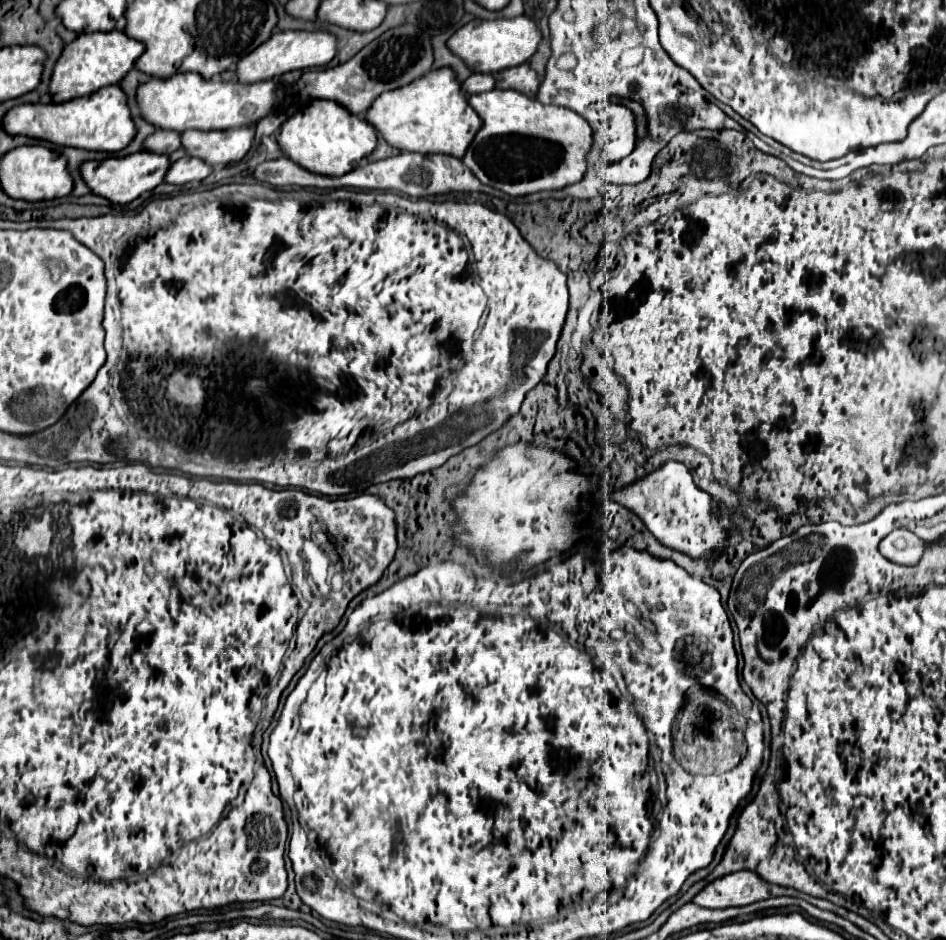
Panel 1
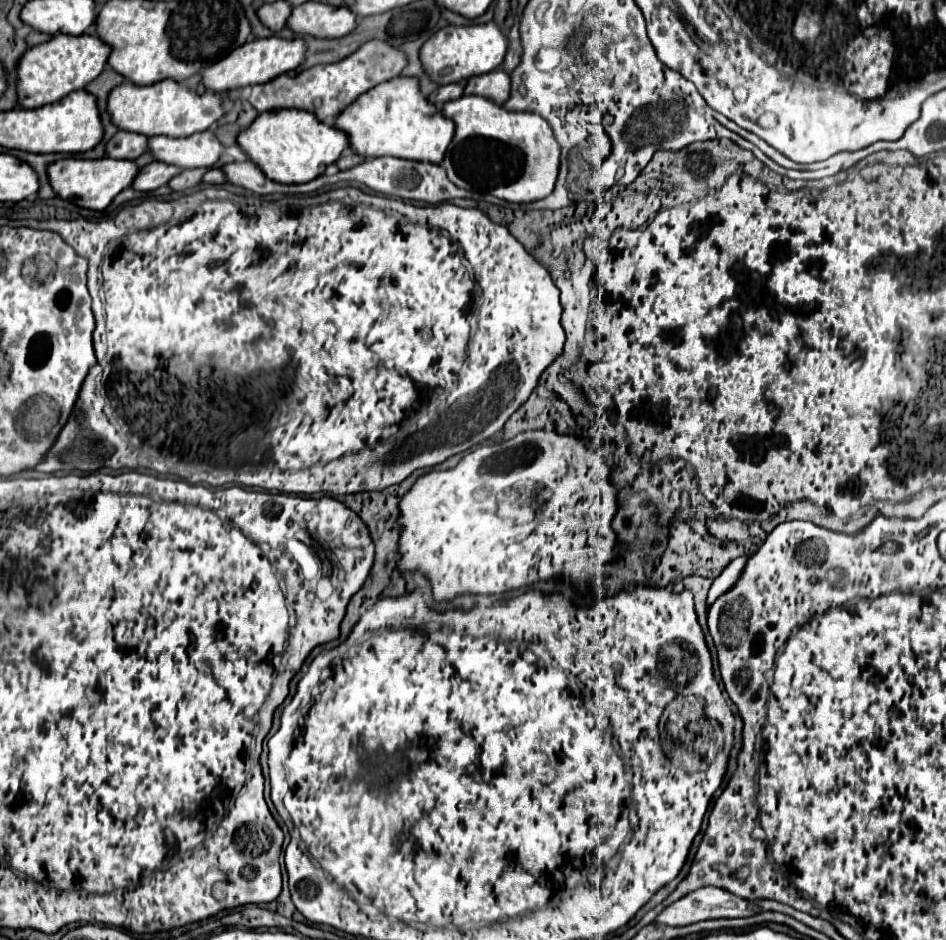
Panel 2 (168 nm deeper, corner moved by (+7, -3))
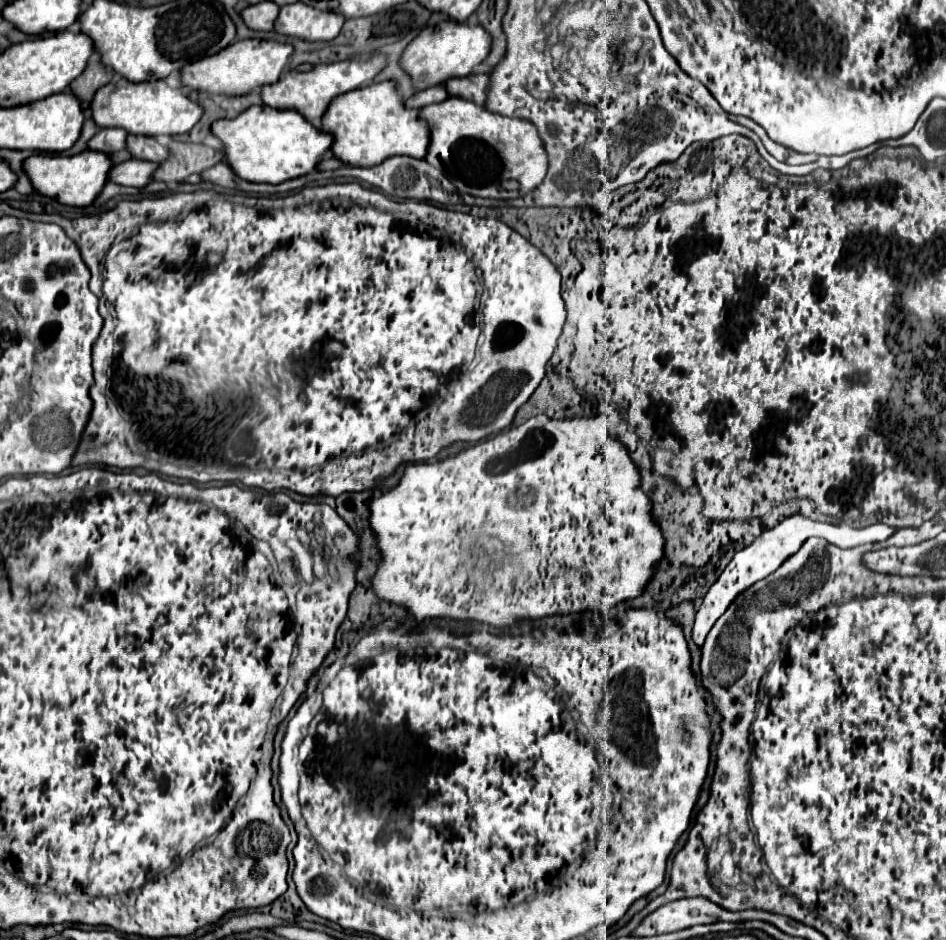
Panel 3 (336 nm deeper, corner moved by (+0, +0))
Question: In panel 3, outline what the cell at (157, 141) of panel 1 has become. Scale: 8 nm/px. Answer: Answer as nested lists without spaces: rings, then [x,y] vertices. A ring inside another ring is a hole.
[[[100,129],[90,141],[88,147],[92,151],[102,151],[102,153],[116,153],[126,149],[126,137],[128,133],[124,129]]]

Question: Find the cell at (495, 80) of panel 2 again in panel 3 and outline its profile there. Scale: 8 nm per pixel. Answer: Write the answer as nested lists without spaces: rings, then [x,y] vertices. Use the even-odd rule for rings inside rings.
[[[470,75],[446,81],[446,89],[450,95],[474,101],[478,105],[484,105],[488,95],[488,85],[490,85],[490,75]]]

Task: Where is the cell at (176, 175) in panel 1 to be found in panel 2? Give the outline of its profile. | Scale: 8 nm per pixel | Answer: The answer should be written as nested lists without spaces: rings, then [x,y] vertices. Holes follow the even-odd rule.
[[[151,162],[143,168],[139,168],[137,176],[131,182],[131,188],[139,190],[139,192],[153,192],[159,186],[165,186],[177,172],[181,172],[181,168],[175,168],[175,166],[169,166],[163,162]]]

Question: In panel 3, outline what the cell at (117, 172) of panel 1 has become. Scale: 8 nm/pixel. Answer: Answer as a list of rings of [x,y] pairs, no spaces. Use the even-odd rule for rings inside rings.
[[[84,151],[80,155],[64,157],[64,155],[32,155],[24,161],[24,169],[28,171],[32,185],[38,193],[46,197],[54,197],[64,205],[72,207],[88,207],[102,193],[108,183],[108,173],[114,169],[114,163],[108,155],[96,151]]]

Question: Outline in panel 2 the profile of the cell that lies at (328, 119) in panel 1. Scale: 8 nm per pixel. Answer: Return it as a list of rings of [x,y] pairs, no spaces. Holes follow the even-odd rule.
[[[271,110],[257,114],[251,126],[239,132],[237,146],[269,180],[279,184],[303,184],[323,174],[325,166],[333,164],[349,144],[345,132],[321,124],[311,112]]]

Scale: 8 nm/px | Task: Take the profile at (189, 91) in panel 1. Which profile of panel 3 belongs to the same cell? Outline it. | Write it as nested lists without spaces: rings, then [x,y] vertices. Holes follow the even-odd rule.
[[[118,79],[114,83],[108,83],[104,87],[100,87],[94,95],[92,101],[92,117],[96,121],[96,125],[100,127],[119,127],[133,135],[179,135],[188,133],[202,117],[204,107],[196,101],[190,101],[190,97],[182,91],[182,89],[172,89],[168,87],[164,81],[144,81],[144,83],[132,83],[128,79]]]

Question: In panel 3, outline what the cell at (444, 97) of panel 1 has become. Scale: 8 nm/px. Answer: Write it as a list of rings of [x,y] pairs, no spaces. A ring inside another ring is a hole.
[[[396,81],[372,83],[364,89],[354,89],[354,91],[348,91],[344,95],[336,97],[332,101],[332,107],[326,109],[320,129],[326,133],[332,133],[334,155],[338,159],[342,159],[344,163],[356,165],[356,167],[372,167],[372,165],[382,163],[384,159],[388,159],[392,155],[412,155],[414,159],[424,159],[428,153],[430,137],[432,137],[432,123],[424,121],[420,117],[420,111],[406,107],[402,93],[396,89]]]

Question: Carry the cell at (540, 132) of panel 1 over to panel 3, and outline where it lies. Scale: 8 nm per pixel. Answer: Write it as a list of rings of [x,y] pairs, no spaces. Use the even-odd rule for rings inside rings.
[[[448,97],[442,103],[420,109],[420,117],[434,125],[432,143],[426,161],[444,171],[444,175],[464,193],[492,199],[512,199],[516,195],[500,187],[506,179],[520,183],[520,193],[532,193],[548,173],[548,155],[536,127],[528,119],[504,117],[476,105],[468,99]]]

